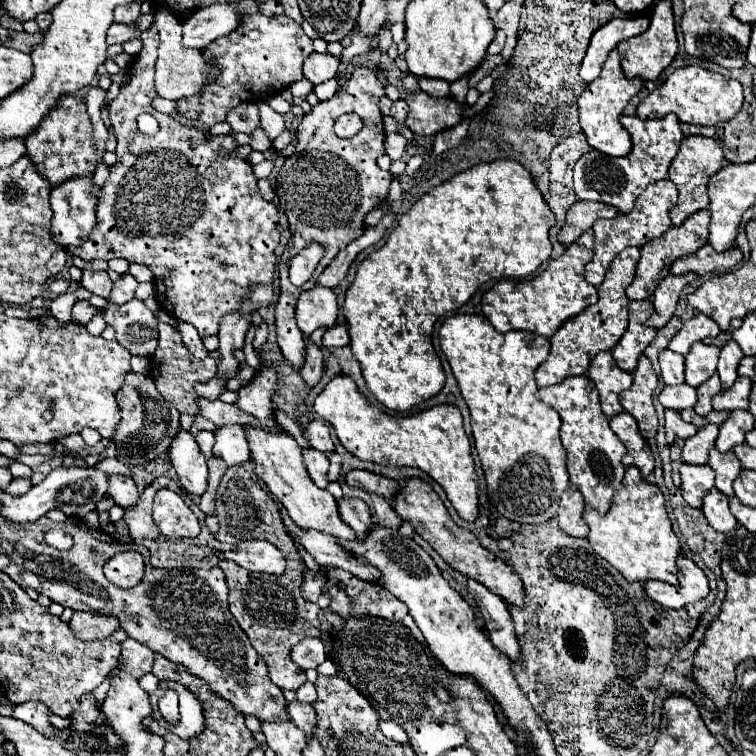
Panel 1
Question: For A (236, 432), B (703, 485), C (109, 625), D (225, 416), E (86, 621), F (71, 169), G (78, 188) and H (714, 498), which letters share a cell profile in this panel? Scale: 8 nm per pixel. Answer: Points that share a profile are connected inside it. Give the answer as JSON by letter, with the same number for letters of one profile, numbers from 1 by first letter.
{"A":1,"B":2,"C":3,"D":4,"E":3,"F":5,"G":6,"H":7}

